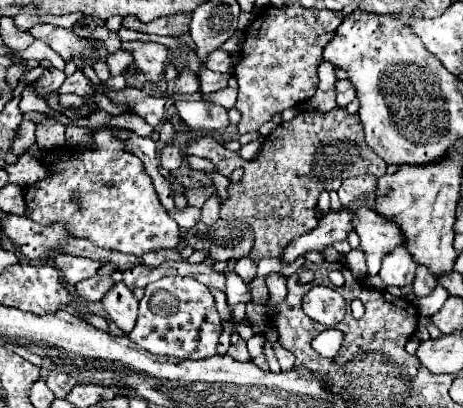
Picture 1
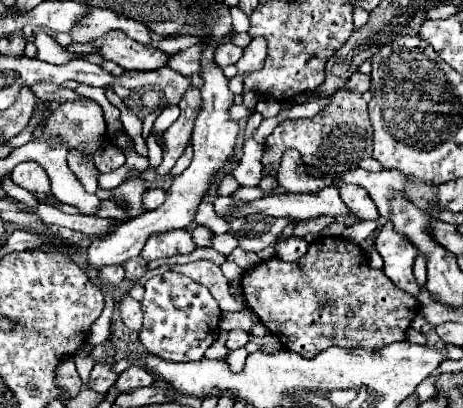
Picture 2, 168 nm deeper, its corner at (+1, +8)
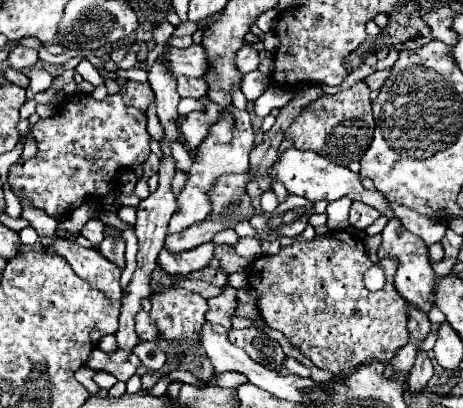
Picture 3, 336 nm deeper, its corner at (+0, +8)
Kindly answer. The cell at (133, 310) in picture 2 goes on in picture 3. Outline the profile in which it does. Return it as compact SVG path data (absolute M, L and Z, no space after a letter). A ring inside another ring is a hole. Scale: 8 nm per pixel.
M141 310L137 316L135 316L135 332L141 340L155 340L157 338L157 328L153 326L151 318L149 318L149 312Z

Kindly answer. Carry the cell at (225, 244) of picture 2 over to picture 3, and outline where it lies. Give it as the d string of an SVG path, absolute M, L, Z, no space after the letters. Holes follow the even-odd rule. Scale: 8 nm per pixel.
M241 237L239 242L235 244L235 252L237 255L247 258L247 260L255 260L261 254L261 244L259 240L252 237Z

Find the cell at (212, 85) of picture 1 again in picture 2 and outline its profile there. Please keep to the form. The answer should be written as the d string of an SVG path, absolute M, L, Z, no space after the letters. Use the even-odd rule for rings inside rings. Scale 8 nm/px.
M212 2L202 10L200 16L202 24L206 26L208 34L214 38L214 42L210 42L204 50L204 60L202 60L202 78L204 78L204 86L202 86L202 102L204 108L200 110L198 118L196 118L196 126L192 132L192 148L194 148L194 156L192 156L192 164L174 178L172 186L166 190L166 202L152 210L152 212L144 212L142 216L132 218L130 222L120 224L110 236L94 240L90 244L90 248L86 250L88 256L88 264L94 268L102 268L108 264L124 264L126 260L138 256L146 244L146 240L154 234L162 234L162 232L170 232L170 230L178 230L178 228L186 228L188 224L192 224L196 212L198 212L198 204L204 198L204 194L210 190L210 186L214 184L216 176L220 174L220 170L224 168L224 164L232 158L234 148L236 148L236 140L238 140L238 122L230 118L230 106L234 104L234 94L228 88L228 80L222 74L222 68L212 60L214 50L216 50L216 40L220 40L224 34L232 32L232 18L230 18L230 10L222 4L222 2Z

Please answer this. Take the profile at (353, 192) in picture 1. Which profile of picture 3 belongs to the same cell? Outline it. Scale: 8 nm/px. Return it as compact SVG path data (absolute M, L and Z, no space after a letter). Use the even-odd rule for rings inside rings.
M353 202L351 210L349 210L349 224L355 226L357 230L365 230L367 226L371 226L381 214L375 208L369 208L365 202Z

